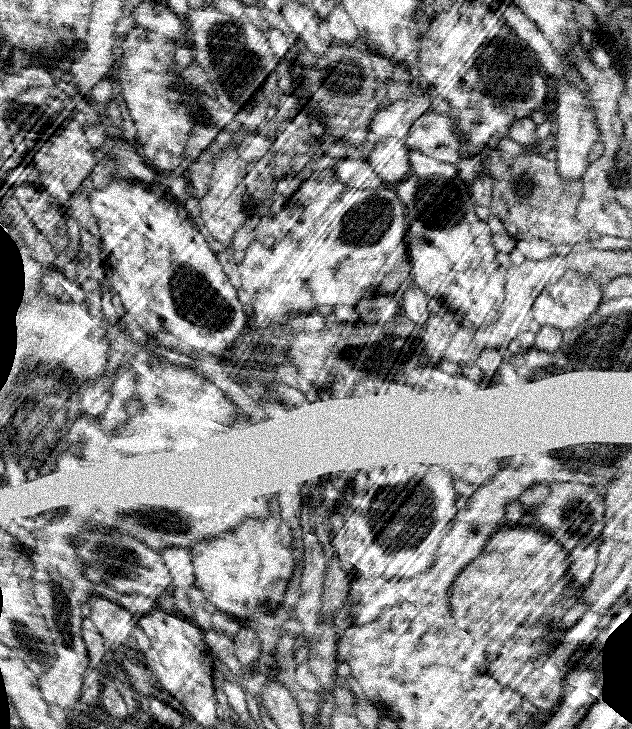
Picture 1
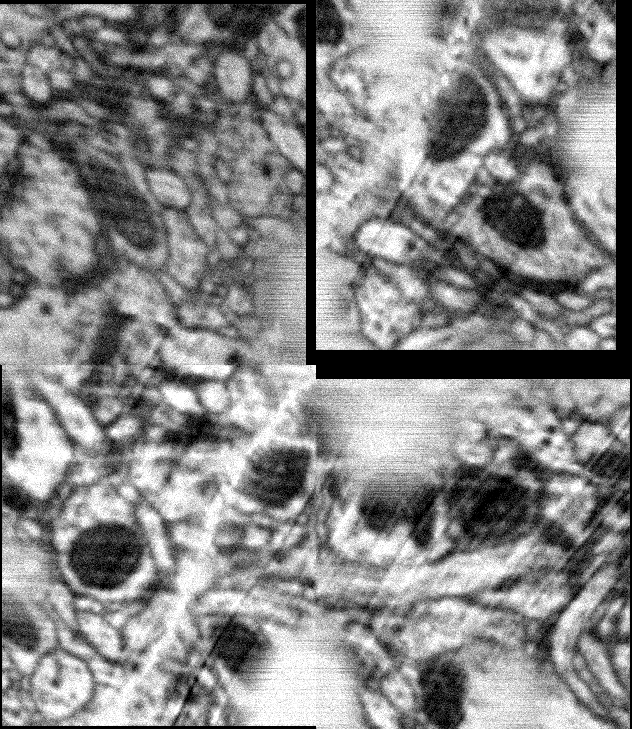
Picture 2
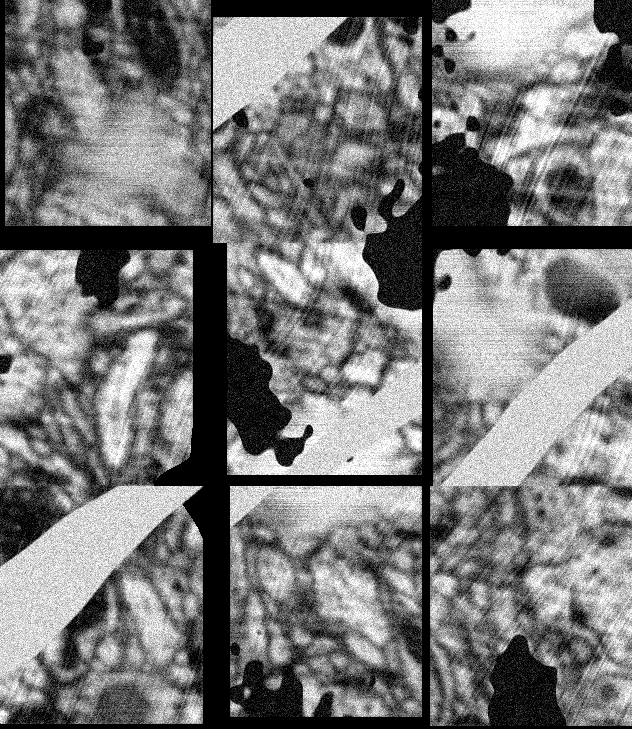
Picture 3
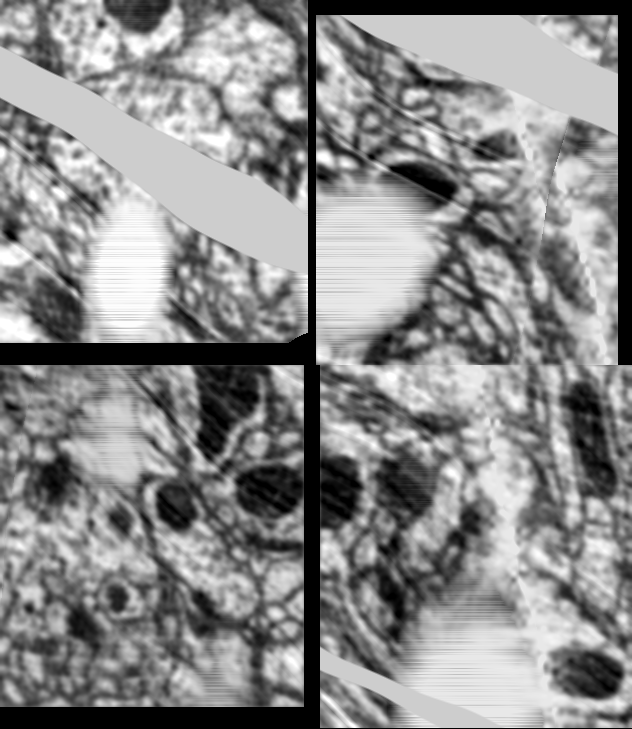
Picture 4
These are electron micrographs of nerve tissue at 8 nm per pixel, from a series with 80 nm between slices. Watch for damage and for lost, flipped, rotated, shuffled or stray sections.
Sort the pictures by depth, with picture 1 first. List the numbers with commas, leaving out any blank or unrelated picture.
1, 3, 4, 2

